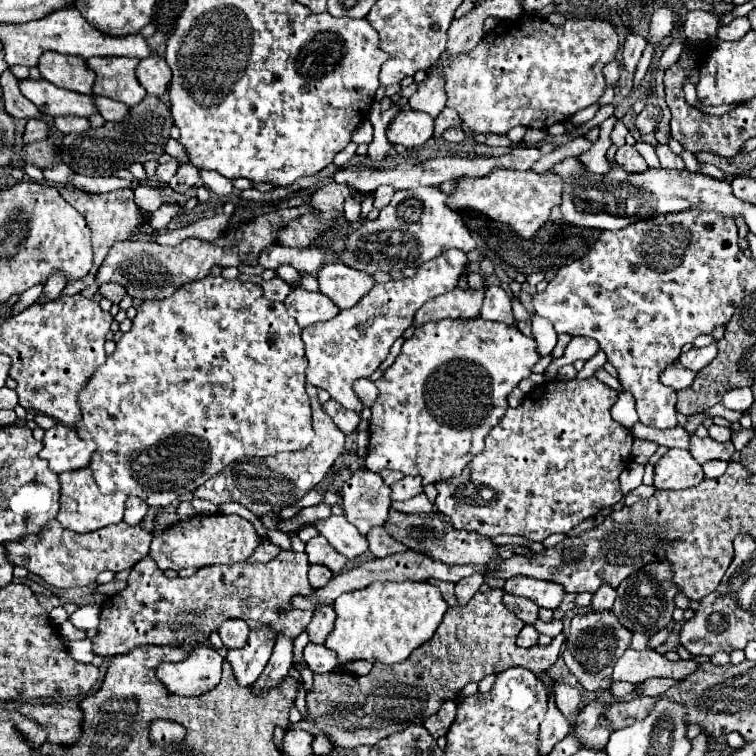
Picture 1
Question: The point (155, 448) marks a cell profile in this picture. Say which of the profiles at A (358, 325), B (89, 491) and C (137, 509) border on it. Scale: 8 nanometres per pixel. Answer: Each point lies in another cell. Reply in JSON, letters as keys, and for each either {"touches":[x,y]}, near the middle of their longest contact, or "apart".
{"A":{"touches":[304,354]},"B":{"touches":[102,491]},"C":{"touches":[140,499]}}

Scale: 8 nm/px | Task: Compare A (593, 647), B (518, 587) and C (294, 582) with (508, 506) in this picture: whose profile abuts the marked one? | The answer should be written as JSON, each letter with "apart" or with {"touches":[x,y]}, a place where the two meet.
{"A":"apart","B":"apart","C":"apart"}

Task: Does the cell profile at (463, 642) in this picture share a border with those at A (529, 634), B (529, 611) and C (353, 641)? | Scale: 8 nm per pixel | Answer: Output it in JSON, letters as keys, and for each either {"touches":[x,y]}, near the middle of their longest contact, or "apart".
{"A":{"touches":[521,646]},"B":{"touches":[509,610]},"C":{"touches":[433,632]}}

